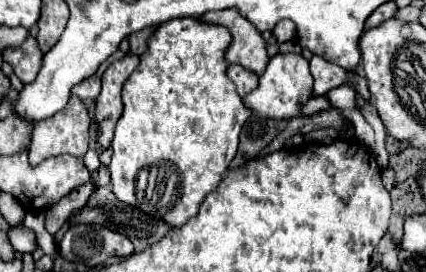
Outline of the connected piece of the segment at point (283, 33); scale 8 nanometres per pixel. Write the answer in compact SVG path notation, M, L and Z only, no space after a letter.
M280 20L274 30L272 30L272 36L276 38L276 42L286 42L286 40L292 40L296 38L296 24L292 20Z

